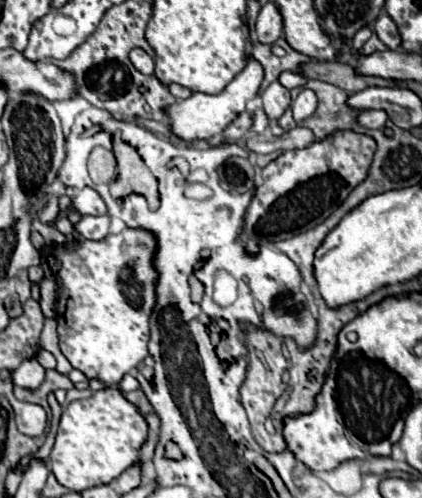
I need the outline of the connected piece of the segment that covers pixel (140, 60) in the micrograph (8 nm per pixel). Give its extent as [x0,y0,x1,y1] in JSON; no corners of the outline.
[131,49,153,75]

